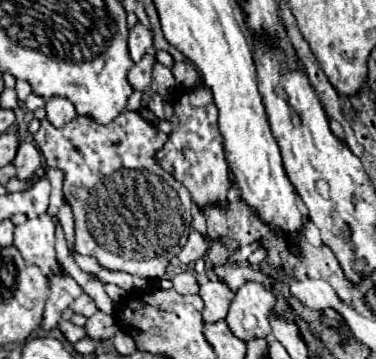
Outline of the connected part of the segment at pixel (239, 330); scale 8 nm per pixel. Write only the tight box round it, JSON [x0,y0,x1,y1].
[228,283,276,341]

